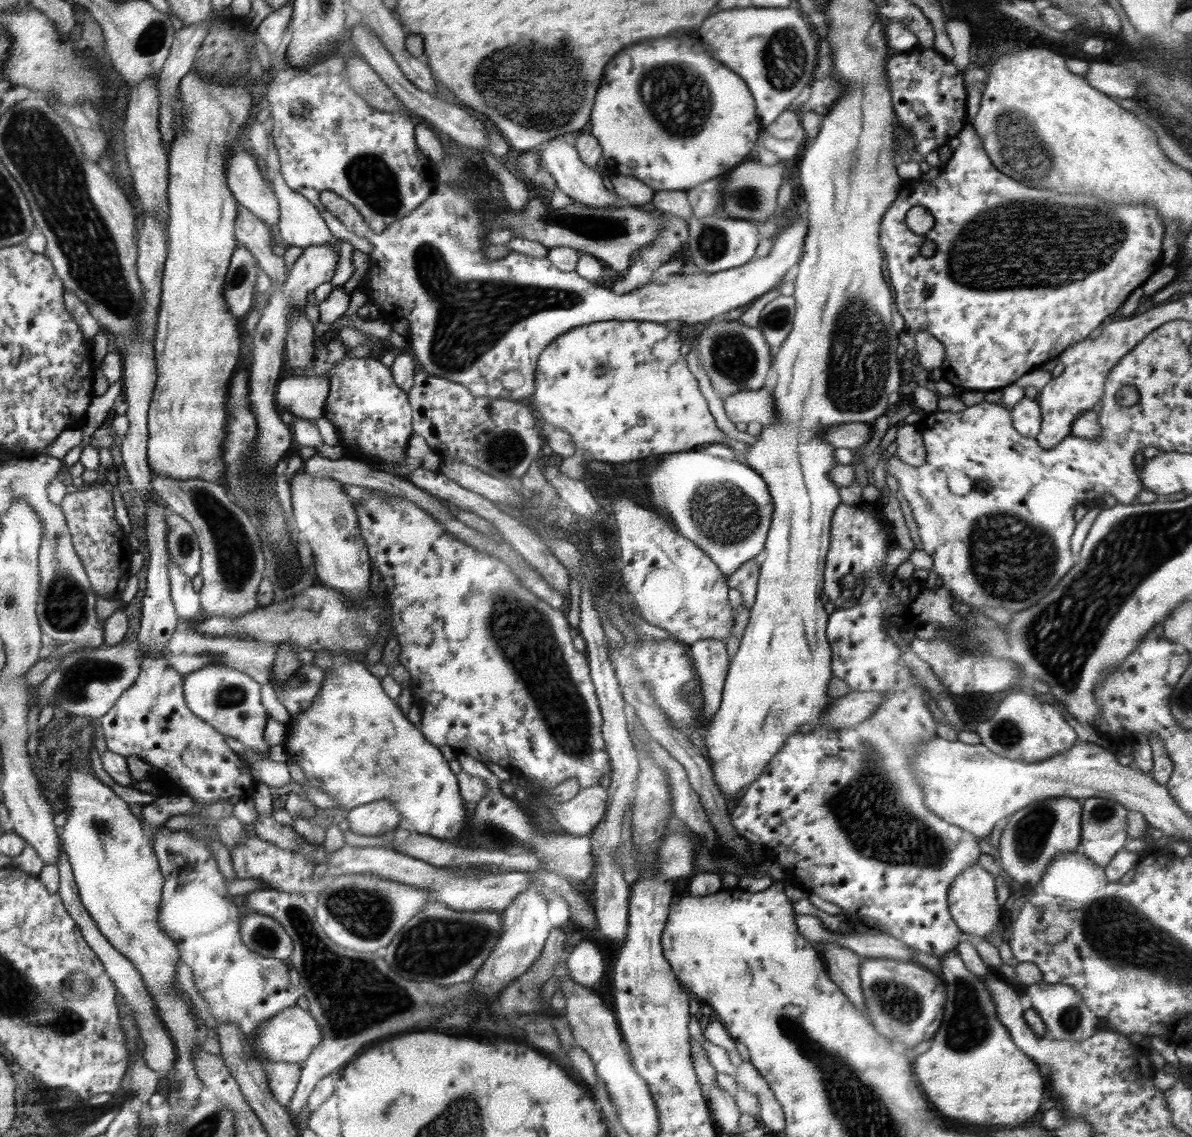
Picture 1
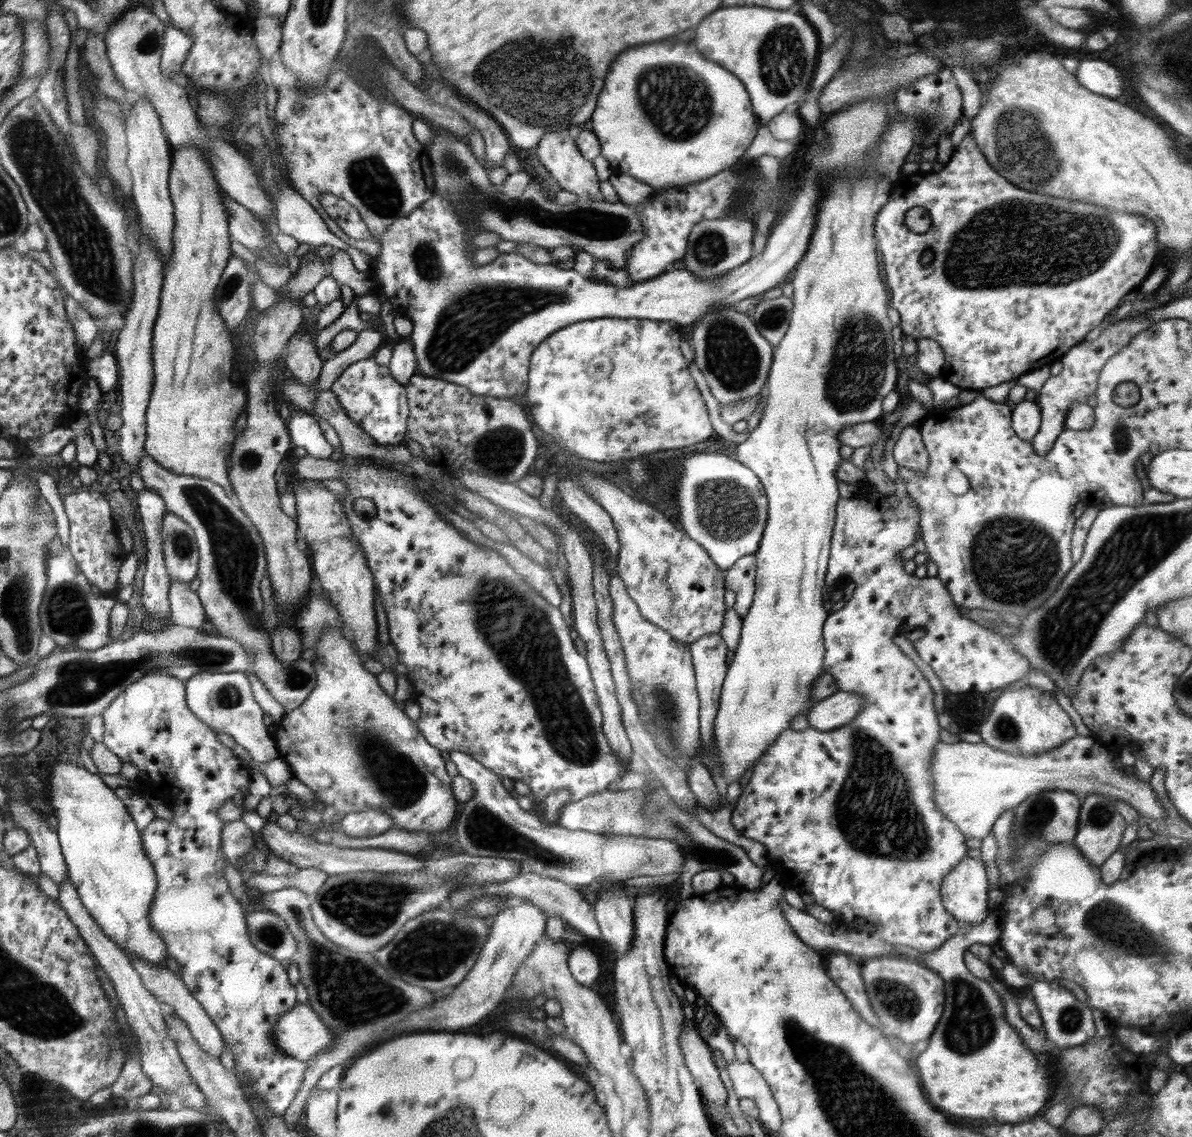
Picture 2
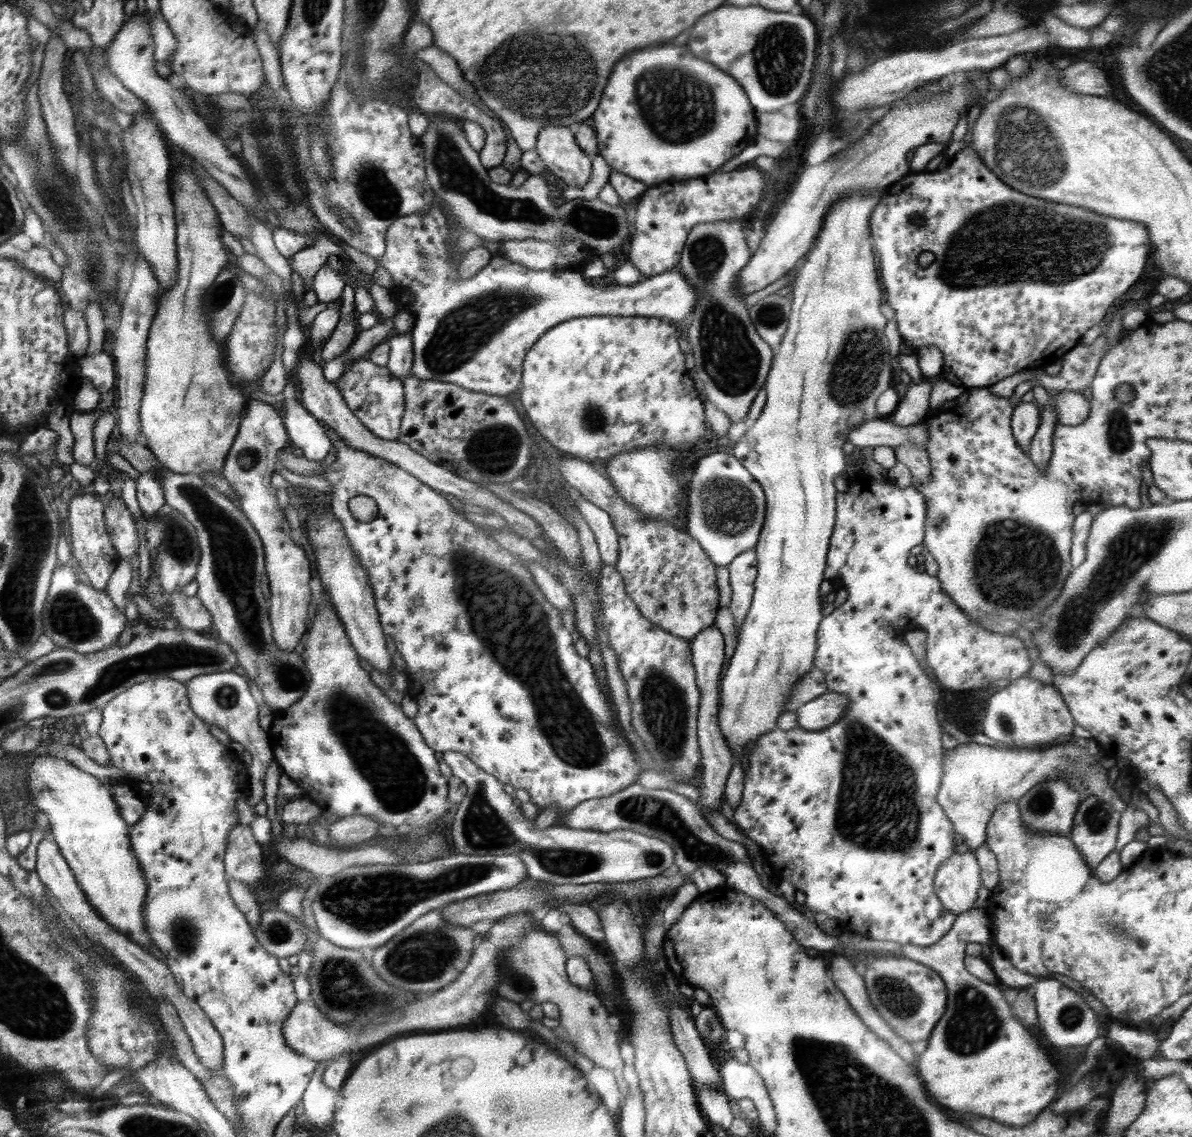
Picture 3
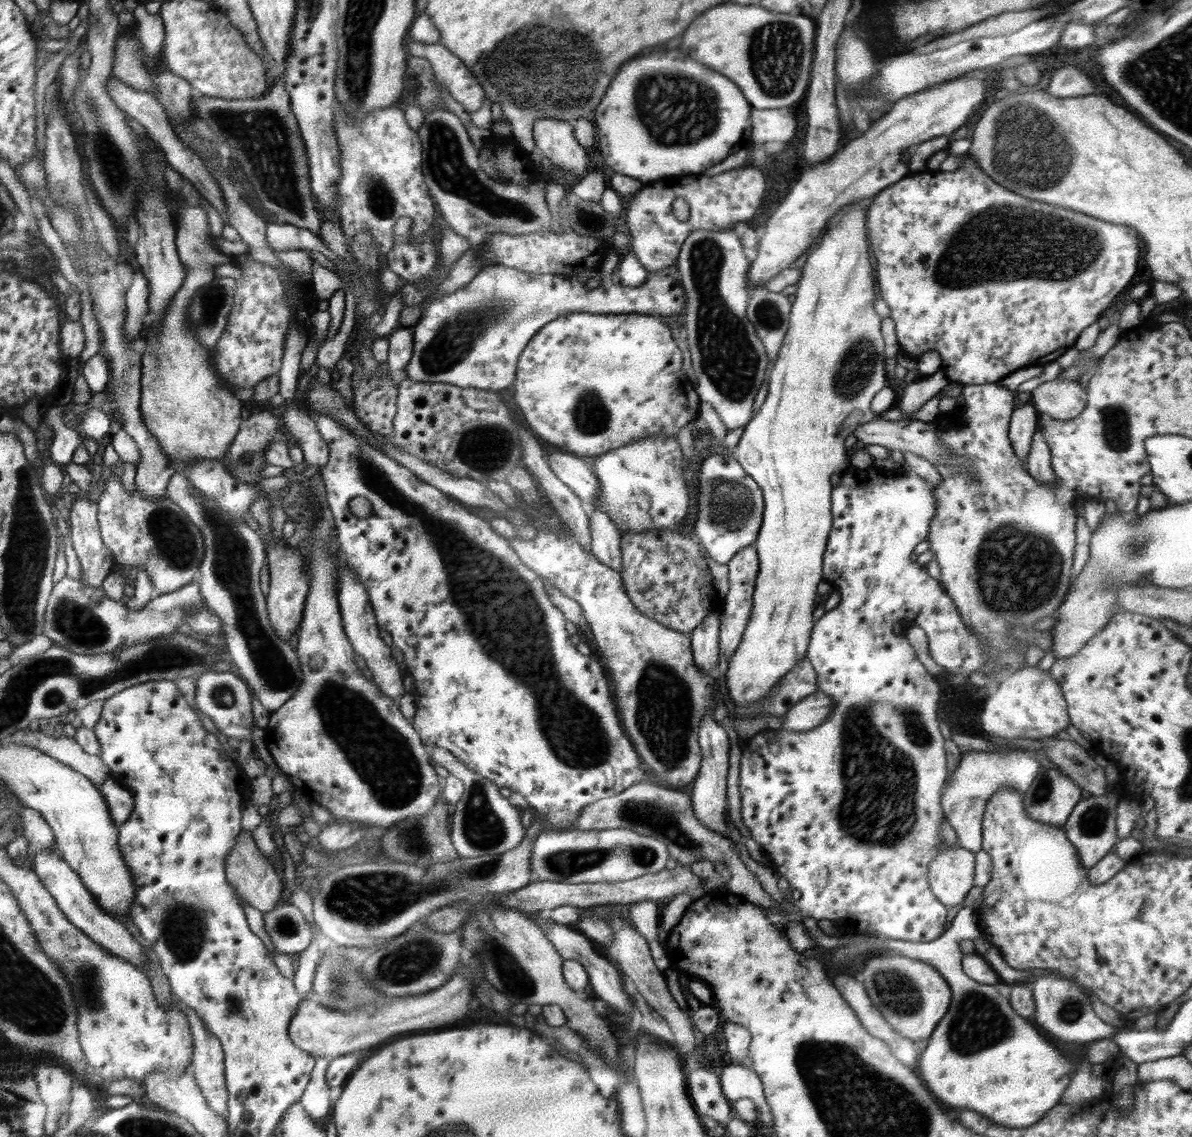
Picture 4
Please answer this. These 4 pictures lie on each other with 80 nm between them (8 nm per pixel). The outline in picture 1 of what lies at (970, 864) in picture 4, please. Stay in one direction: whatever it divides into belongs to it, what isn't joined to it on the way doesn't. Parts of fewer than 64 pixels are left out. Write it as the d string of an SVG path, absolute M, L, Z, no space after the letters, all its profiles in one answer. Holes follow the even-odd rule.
M977 863L959 874L948 889L950 916L963 933L981 938L988 935L986 940L989 940L991 932L995 932L999 928L1000 917L1006 916L1004 906L998 905L996 901L994 878L993 870Z

